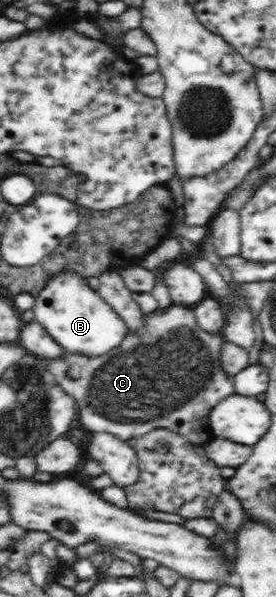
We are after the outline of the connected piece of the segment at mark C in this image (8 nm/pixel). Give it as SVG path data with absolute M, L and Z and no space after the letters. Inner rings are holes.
M173 304L169 309L157 310L157 313L149 313L145 315L145 326L142 331L143 335L141 337L135 337L133 331L128 331L125 339L117 346L114 347L107 355L103 354L101 356L89 356L83 354L73 354L65 355L63 359L49 359L45 358L43 361L46 369L55 375L55 380L57 384L68 394L71 398L77 402L78 409L78 425L82 425L82 429L91 432L109 432L121 438L126 442L129 439L140 438L142 435L149 433L157 428L166 428L167 430L174 431L175 434L182 435L185 439L188 439L193 444L203 445L209 440L210 437L215 437L214 433L211 433L212 427L209 423L209 412L210 409L222 400L225 396L234 395L234 385L232 377L226 375L225 371L220 370L220 351L221 345L225 342L222 336L217 336L209 334L209 332L203 332L201 328L198 327L196 323L196 316L194 315L193 309L188 309L188 307L181 307L179 304Z

